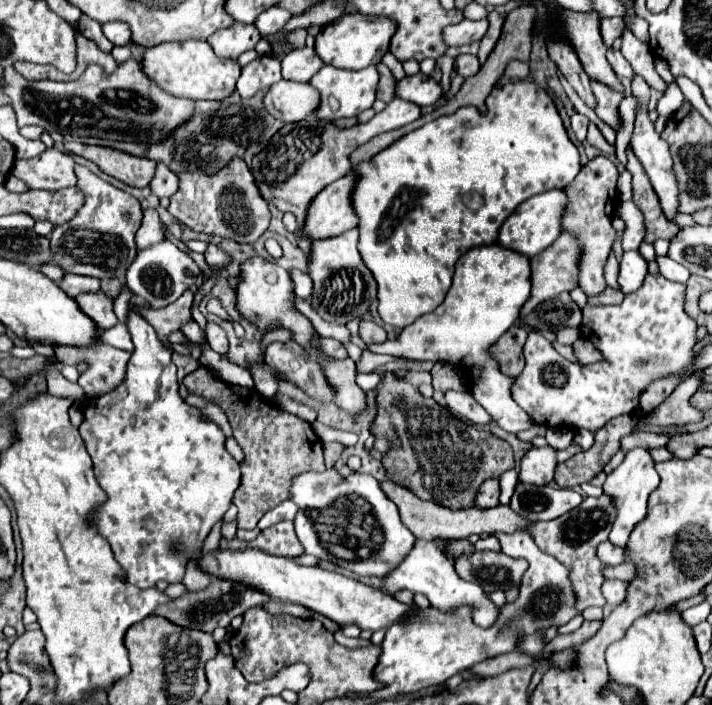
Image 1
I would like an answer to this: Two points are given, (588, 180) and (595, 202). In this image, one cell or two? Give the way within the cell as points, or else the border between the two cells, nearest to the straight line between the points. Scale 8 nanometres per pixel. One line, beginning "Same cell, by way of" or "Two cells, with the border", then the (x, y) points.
Same cell, by way of (593, 191)

